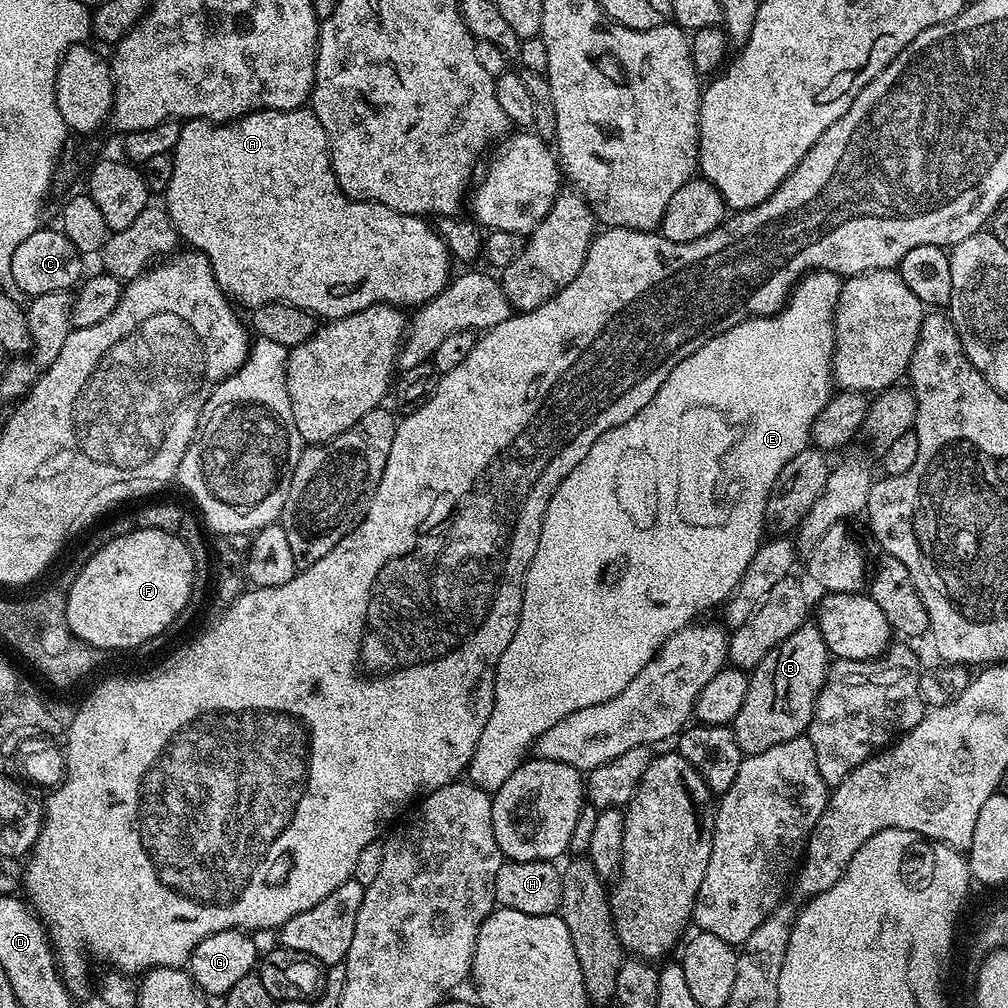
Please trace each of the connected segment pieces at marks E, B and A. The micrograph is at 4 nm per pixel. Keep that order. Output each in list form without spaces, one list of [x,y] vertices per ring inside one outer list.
[[[813,270],[800,279],[799,284],[792,289],[792,295],[789,296],[787,305],[781,308],[779,312],[775,312],[773,316],[750,316],[738,326],[717,332],[702,346],[698,346],[698,350],[694,350],[694,354],[690,354],[690,358],[682,358],[682,362],[678,362],[678,366],[674,366],[674,370],[670,370],[666,382],[662,382],[662,386],[658,386],[658,394],[654,394],[654,398],[650,398],[650,402],[646,402],[646,406],[642,406],[642,410],[638,410],[638,414],[634,414],[634,418],[630,418],[630,422],[622,422],[622,426],[614,426],[614,430],[606,430],[606,434],[602,434],[602,438],[598,438],[598,442],[594,442],[594,446],[590,446],[586,458],[582,458],[582,462],[578,462],[578,466],[574,466],[574,470],[570,470],[570,474],[566,474],[566,478],[558,486],[558,490],[554,490],[554,498],[550,498],[550,506],[546,506],[542,530],[538,538],[538,550],[534,550],[534,558],[524,576],[524,597],[522,598],[518,630],[514,630],[514,638],[510,642],[510,646],[506,646],[506,650],[502,650],[502,658],[498,658],[496,681],[494,682],[494,706],[490,710],[490,718],[486,718],[486,730],[482,730],[482,738],[478,738],[478,746],[474,750],[472,760],[466,769],[467,779],[471,783],[478,785],[479,788],[484,789],[489,794],[496,793],[502,786],[502,782],[506,782],[506,778],[510,778],[510,774],[514,774],[514,770],[518,770],[518,766],[524,763],[526,757],[533,751],[536,739],[542,734],[546,734],[546,730],[550,730],[550,726],[554,726],[556,722],[562,722],[562,718],[566,718],[566,714],[574,714],[574,710],[586,710],[586,706],[598,706],[598,702],[606,702],[610,698],[614,698],[614,694],[622,694],[622,690],[626,690],[626,686],[630,686],[630,682],[634,682],[634,678],[638,678],[642,666],[646,666],[646,662],[650,662],[650,658],[654,658],[654,654],[664,645],[666,638],[670,638],[675,632],[682,630],[697,618],[703,617],[700,615],[710,611],[715,604],[717,606],[723,605],[733,590],[740,585],[740,579],[746,574],[754,554],[766,536],[764,533],[766,531],[764,515],[774,482],[778,478],[782,466],[786,466],[786,462],[790,462],[790,458],[794,458],[794,454],[802,454],[802,450],[809,447],[812,439],[812,423],[815,422],[819,412],[834,395],[832,373],[832,358],[835,354],[834,318],[841,287],[841,277],[837,276],[835,272]]]
[[[809,622],[794,630],[794,634],[786,638],[786,642],[774,646],[774,650],[770,650],[770,654],[766,654],[766,658],[762,658],[762,662],[758,662],[758,666],[751,669],[746,698],[742,701],[742,707],[730,725],[744,756],[762,754],[762,750],[770,750],[770,746],[778,746],[778,742],[790,742],[790,738],[798,738],[807,733],[808,723],[811,722],[816,709],[816,696],[824,688],[829,667],[830,653],[824,645],[822,630],[816,623]]]
[[[307,107],[295,108],[289,112],[249,112],[247,116],[226,124],[211,124],[209,120],[183,121],[176,148],[172,152],[172,161],[174,174],[170,177],[170,186],[162,194],[163,207],[174,222],[183,243],[185,240],[188,243],[185,245],[206,254],[214,278],[224,295],[237,305],[245,304],[245,309],[282,302],[304,308],[316,318],[325,316],[323,319],[331,322],[341,320],[343,316],[358,314],[358,310],[366,310],[375,304],[422,305],[427,300],[434,299],[448,285],[453,275],[454,261],[448,246],[427,219],[402,214],[369,200],[352,200],[341,190],[332,173],[332,156],[328,153],[326,130],[322,130],[322,122],[318,122],[318,118]]]

